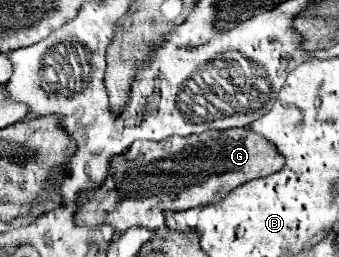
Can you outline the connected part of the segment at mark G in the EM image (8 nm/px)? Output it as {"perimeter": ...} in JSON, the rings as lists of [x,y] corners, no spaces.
{"perimeter":[[[251,127],[227,129],[227,131],[207,131],[201,135],[189,137],[167,137],[163,141],[135,141],[123,157],[111,161],[111,177],[95,193],[83,193],[79,213],[75,215],[77,225],[103,225],[111,223],[115,231],[127,231],[133,225],[143,225],[147,229],[159,229],[165,225],[165,211],[185,211],[197,205],[209,205],[223,199],[235,187],[257,179],[267,177],[275,171],[281,171],[285,165],[283,155],[277,147],[267,141],[263,135],[255,133]]]}

